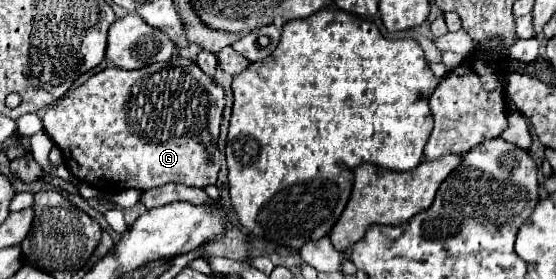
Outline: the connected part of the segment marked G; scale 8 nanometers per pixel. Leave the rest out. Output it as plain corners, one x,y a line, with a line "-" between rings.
171,56
167,62
149,64
131,72
109,66
93,74
87,82
67,92
57,104
47,108
43,126
61,150
67,170
103,194
117,194
129,188
145,192
167,182
205,188
217,182
221,166
217,138
223,106
225,92
213,78
205,76
195,62

